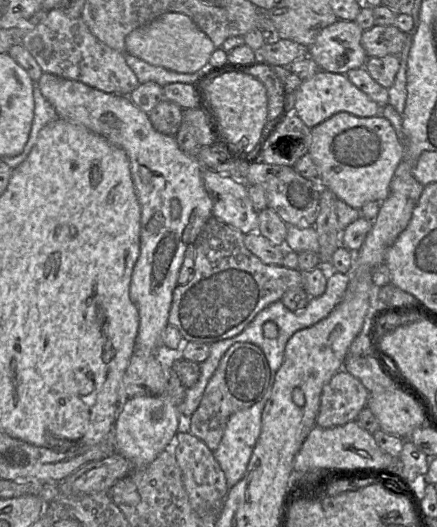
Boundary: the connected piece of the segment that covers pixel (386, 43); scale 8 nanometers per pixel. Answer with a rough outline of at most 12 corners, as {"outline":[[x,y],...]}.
{"outline":[[396,25],[364,30],[368,57],[400,56],[407,34]]}

